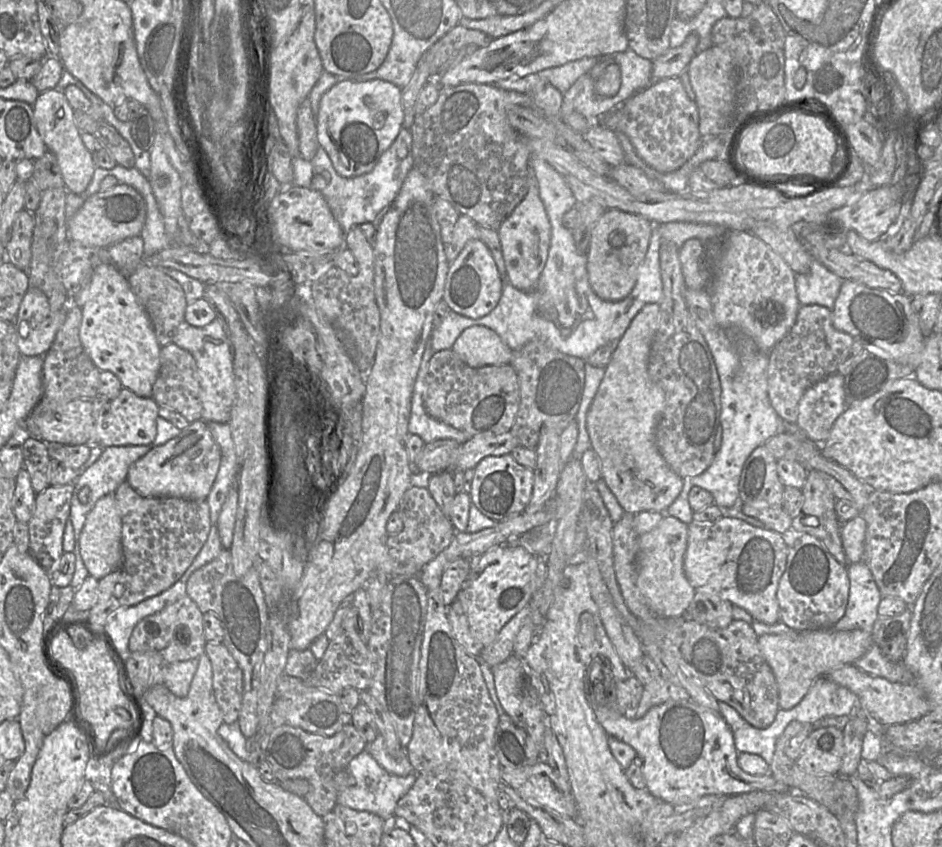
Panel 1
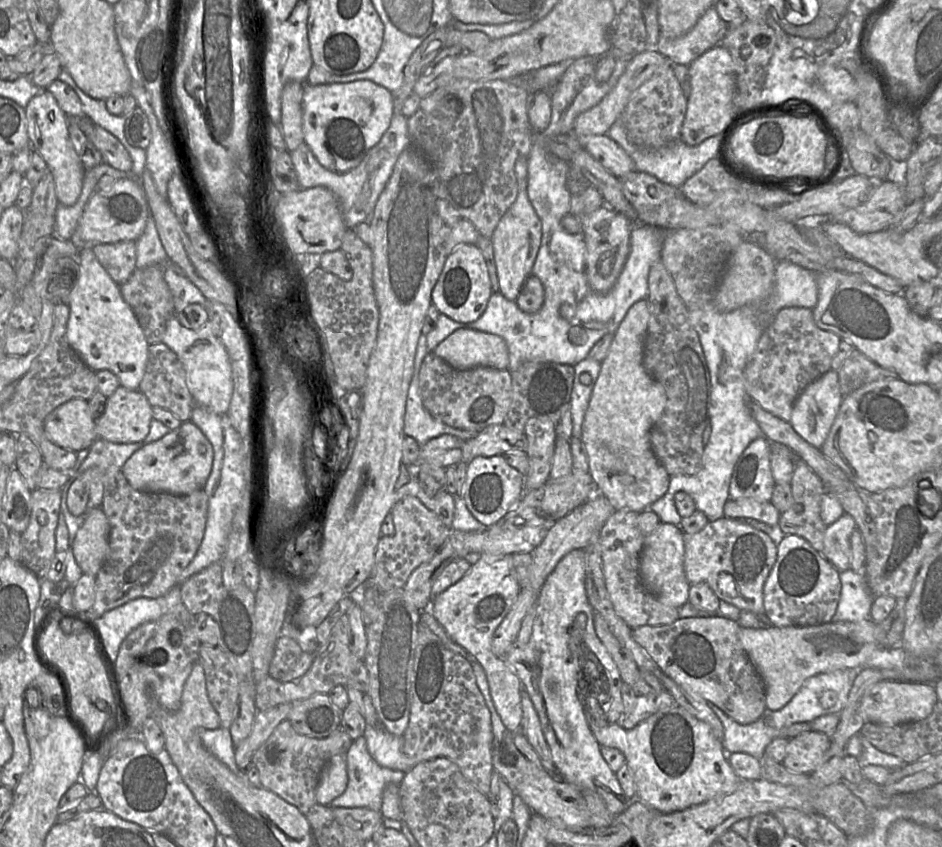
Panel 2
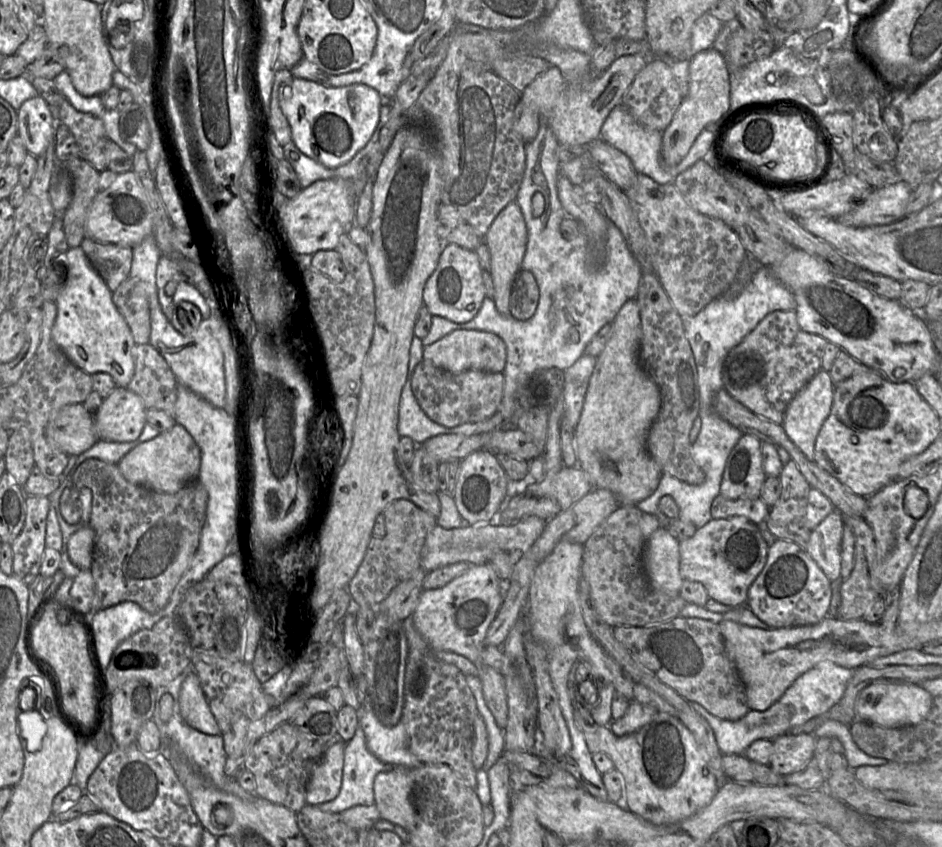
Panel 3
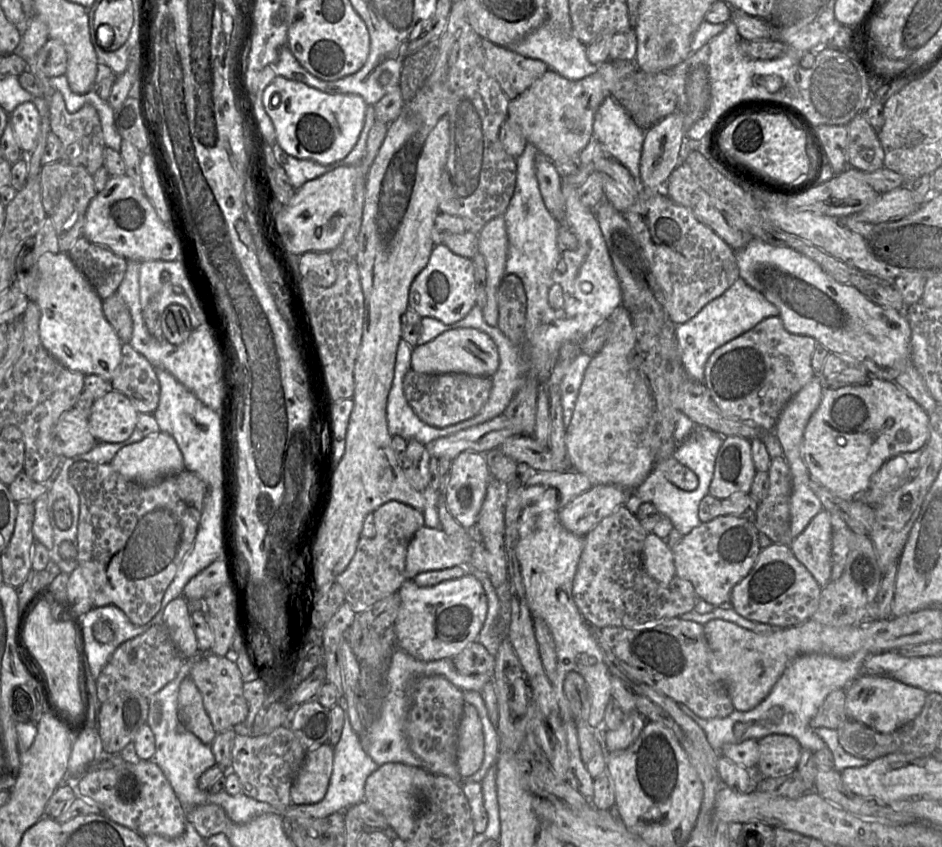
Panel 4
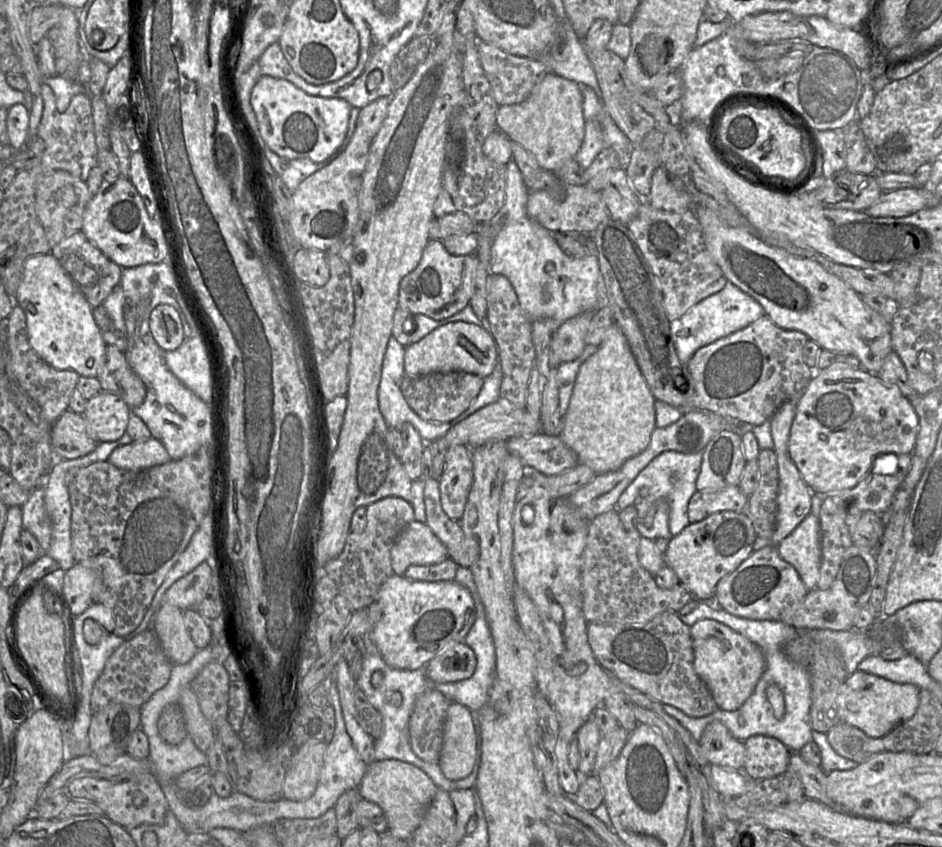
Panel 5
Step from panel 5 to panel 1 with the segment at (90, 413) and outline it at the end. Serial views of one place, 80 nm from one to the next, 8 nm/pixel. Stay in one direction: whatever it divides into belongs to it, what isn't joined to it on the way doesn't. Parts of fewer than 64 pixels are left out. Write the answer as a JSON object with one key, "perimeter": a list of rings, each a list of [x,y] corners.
{"perimeter":[[[122,388],[118,396],[110,400],[109,409],[104,416],[95,420],[92,429],[91,445],[108,447],[151,444],[157,433],[156,420],[159,417],[158,410],[159,405],[153,398],[138,396],[133,391]]]}

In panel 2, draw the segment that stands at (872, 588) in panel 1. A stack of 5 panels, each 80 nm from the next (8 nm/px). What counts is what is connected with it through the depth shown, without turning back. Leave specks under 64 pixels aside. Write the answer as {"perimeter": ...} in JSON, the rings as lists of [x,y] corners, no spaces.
{"perimeter":[[[847,569],[840,573],[841,593],[834,622],[859,622],[870,619],[875,596],[864,573]]]}

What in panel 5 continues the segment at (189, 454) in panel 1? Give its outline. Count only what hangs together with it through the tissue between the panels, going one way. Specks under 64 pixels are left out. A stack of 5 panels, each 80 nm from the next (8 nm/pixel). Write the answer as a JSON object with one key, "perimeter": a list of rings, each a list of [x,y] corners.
{"perimeter":[[[150,437],[118,446],[111,452],[107,461],[120,469],[140,471],[167,463],[171,459],[163,443]]]}

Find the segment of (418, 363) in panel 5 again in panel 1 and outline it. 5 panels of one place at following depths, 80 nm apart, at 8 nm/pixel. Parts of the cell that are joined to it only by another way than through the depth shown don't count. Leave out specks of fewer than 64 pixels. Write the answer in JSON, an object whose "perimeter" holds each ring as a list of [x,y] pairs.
{"perimeter":[[[485,326],[466,328],[451,348],[470,367],[508,364],[512,350],[492,329]]]}

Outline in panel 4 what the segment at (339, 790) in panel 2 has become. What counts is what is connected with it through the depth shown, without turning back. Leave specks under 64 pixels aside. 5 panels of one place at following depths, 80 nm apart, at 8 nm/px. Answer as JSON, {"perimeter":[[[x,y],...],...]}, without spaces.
{"perimeter":[[[328,742],[309,748],[290,789],[293,804],[313,804],[325,797],[333,760],[334,749]]]}

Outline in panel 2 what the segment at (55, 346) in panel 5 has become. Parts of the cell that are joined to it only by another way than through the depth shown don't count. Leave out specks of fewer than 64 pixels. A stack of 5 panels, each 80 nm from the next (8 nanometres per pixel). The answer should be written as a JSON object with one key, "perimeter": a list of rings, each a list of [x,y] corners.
{"perimeter":[[[90,247],[79,253],[79,277],[67,303],[70,308],[66,340],[71,348],[93,371],[109,370],[119,379],[120,386],[138,390],[144,376],[148,347],[144,332],[116,284],[99,263]]]}

